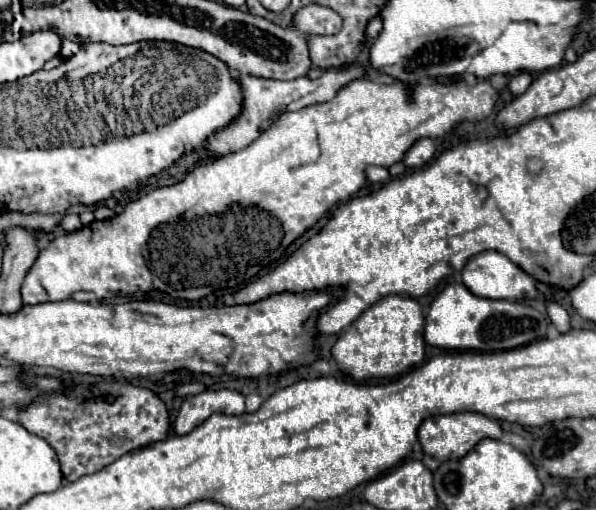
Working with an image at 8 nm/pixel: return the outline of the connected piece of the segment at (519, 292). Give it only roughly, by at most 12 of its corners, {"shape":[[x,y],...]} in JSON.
{"shape":[[498,251],[474,255],[462,281],[486,299],[536,299],[536,279]]}

